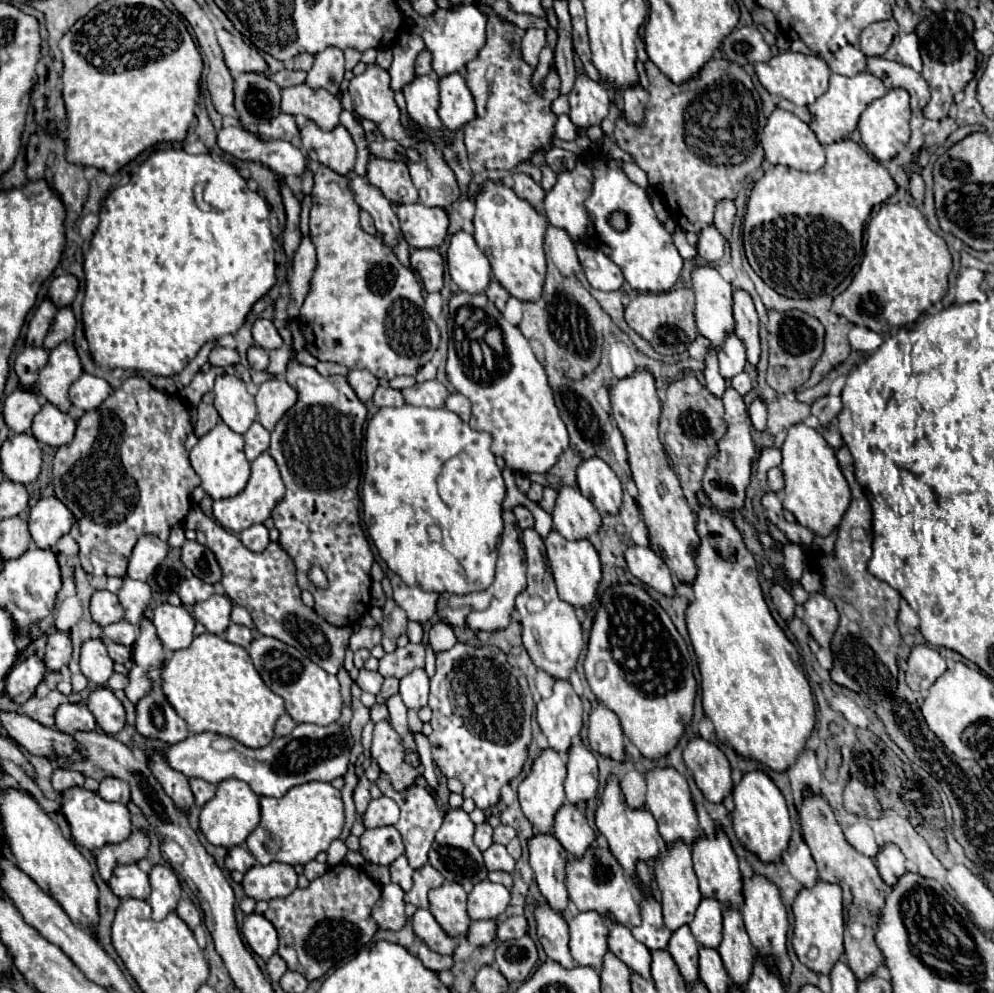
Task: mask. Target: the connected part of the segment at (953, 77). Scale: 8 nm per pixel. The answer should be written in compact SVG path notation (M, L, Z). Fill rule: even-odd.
M936 13L920 21L916 27L916 35L920 37L920 53L924 61L922 77L930 85L930 101L924 107L924 117L932 121L940 121L948 117L948 109L954 103L954 93L962 91L972 79L976 71L976 47L972 41L972 19L964 13Z

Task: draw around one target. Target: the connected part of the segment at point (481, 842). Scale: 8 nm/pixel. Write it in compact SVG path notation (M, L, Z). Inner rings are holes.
M484 821L480 825L476 825L476 833L474 833L474 843L478 845L480 851L488 849L492 845L492 827Z

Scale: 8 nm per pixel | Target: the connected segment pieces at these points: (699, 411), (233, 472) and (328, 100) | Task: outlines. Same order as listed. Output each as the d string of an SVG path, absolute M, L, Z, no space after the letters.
M682 375L666 387L660 415L660 443L664 445L688 497L694 497L702 489L702 477L708 467L708 459L718 453L716 445L726 435L726 431L728 423L724 419L724 403L720 397L712 395L694 375Z
M222 421L204 437L198 439L196 447L190 451L190 463L200 477L200 487L212 499L230 499L244 491L248 477L250 477L250 463L244 457L244 439L242 435L234 433Z
M306 83L284 87L280 109L284 113L312 119L320 129L334 129L340 117L340 101L326 89L310 89Z

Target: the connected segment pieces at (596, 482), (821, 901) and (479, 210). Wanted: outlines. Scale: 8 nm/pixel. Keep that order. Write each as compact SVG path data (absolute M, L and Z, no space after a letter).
M598 455L584 459L576 469L576 483L598 511L616 513L622 501L622 485L616 473Z
M818 879L814 883L814 887L800 889L794 903L792 903L792 913L794 913L792 947L798 955L798 959L806 967L810 967L812 971L828 975L832 965L844 953L844 945L842 945L844 919L842 919L842 891L840 891L840 885Z
M486 179L474 199L474 239L480 251L488 257L492 271L500 285L520 301L536 301L544 285L546 257L544 257L544 231L546 217L538 213L526 199L520 199L510 187L500 181Z

